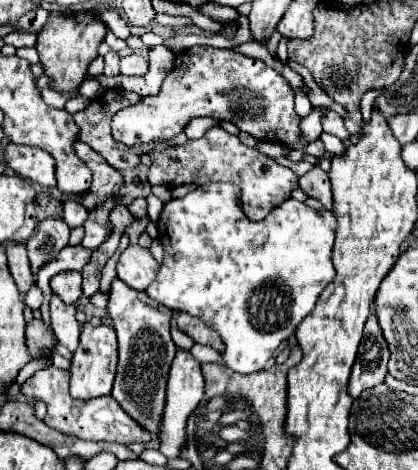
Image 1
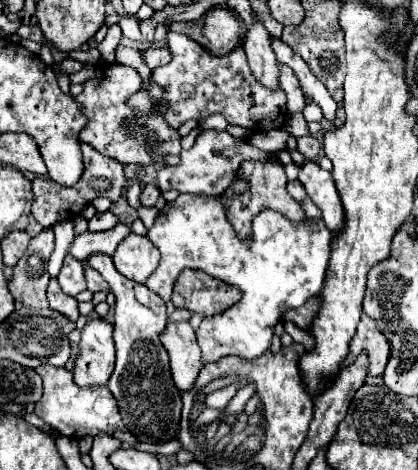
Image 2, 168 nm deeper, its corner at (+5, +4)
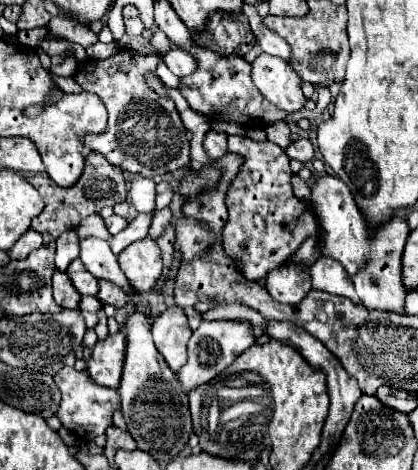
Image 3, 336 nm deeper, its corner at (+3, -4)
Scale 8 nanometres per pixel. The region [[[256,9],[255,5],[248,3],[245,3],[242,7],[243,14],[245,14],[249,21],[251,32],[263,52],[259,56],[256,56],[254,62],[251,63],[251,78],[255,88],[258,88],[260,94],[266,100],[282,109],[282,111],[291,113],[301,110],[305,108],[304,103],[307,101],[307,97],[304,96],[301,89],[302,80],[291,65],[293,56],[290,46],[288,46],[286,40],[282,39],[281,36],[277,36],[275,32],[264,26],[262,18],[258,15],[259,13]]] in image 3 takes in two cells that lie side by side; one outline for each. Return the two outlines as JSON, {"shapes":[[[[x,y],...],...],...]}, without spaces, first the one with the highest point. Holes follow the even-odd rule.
{"shapes":[[[[245,3],[242,7],[243,14],[249,21],[251,32],[255,36],[257,44],[260,49],[266,55],[277,56],[278,59],[282,59],[288,63],[291,63],[293,56],[291,54],[290,46],[286,43],[286,40],[281,36],[277,36],[275,32],[264,26],[262,18],[258,15],[255,5]]],[[[261,53],[251,65],[255,88],[271,104],[287,113],[305,108],[307,97],[301,89],[302,80],[291,63]]]]}

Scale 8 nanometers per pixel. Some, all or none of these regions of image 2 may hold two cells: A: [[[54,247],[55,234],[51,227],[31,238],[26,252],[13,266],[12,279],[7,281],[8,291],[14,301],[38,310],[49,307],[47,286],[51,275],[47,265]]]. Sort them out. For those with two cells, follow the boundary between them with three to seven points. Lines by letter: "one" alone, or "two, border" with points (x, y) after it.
A: one

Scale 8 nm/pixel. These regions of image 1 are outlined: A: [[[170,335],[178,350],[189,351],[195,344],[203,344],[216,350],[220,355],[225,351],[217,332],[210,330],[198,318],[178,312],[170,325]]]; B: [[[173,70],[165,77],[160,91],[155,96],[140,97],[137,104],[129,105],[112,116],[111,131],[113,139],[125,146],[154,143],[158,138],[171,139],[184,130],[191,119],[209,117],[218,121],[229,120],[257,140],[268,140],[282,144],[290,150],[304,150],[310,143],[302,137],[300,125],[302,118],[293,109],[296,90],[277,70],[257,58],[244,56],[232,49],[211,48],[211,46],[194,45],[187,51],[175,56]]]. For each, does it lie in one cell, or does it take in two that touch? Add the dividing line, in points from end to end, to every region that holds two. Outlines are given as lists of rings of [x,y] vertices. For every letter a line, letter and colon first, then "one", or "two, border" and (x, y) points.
A: two, border (174, 316), (175, 324), (195, 343)
B: one

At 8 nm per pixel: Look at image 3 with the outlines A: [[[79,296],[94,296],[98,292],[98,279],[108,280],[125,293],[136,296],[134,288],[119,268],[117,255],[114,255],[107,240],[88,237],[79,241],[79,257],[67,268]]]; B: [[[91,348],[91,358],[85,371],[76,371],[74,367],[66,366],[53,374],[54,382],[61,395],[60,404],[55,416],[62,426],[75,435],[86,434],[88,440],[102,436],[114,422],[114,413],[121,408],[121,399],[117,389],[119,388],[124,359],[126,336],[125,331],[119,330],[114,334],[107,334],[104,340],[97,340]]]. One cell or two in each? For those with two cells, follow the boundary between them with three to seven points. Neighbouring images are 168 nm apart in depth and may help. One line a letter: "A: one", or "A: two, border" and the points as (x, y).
A: two, border (79, 257), (83, 266), (97, 279)
B: two, border (85, 370), (89, 377), (98, 385), (112, 387), (116, 390)

